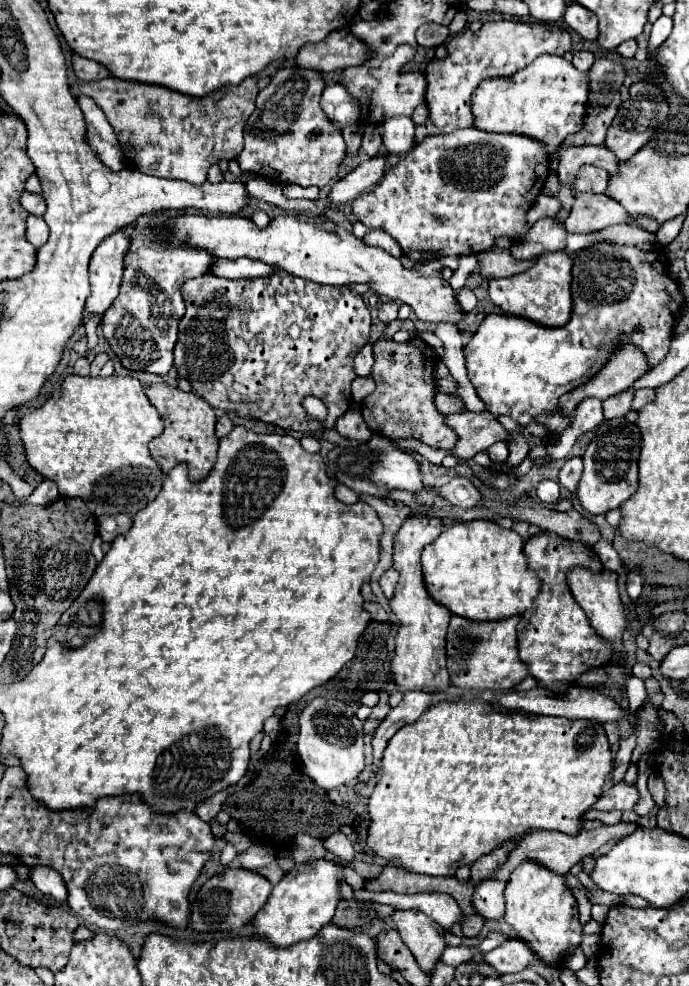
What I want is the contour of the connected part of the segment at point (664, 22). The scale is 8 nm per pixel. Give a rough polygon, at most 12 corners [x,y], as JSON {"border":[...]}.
{"border":[[662,17],[652,25],[650,51],[670,35],[672,17]]}

